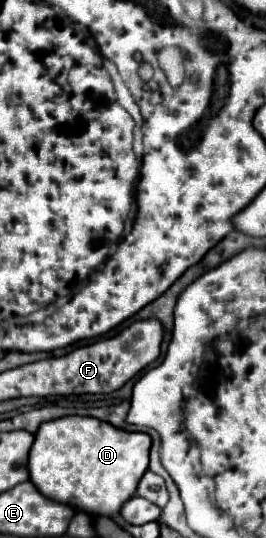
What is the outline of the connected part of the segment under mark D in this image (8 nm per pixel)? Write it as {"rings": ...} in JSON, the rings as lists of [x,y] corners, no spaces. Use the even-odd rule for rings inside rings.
{"rings":[[[90,416],[56,418],[44,422],[36,432],[28,460],[30,482],[46,498],[76,510],[98,516],[116,516],[122,504],[134,496],[140,478],[148,470],[148,452],[148,434],[126,432]]]}

